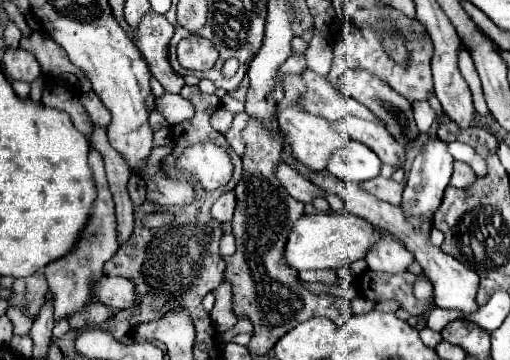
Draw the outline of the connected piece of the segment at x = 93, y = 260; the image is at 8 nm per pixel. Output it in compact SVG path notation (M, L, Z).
M91 148L89 152L89 166L93 170L95 182L97 182L97 190L99 196L93 204L93 214L75 246L75 250L71 254L67 254L67 258L61 258L59 262L51 262L51 266L45 266L45 278L49 284L49 290L55 294L55 322L65 320L81 310L85 310L91 302L97 300L97 296L93 294L93 286L95 282L99 282L105 274L103 274L103 266L107 260L111 260L119 248L117 244L117 222L115 222L115 204L107 186L107 178L105 178L105 168L103 168L103 158L101 154Z

